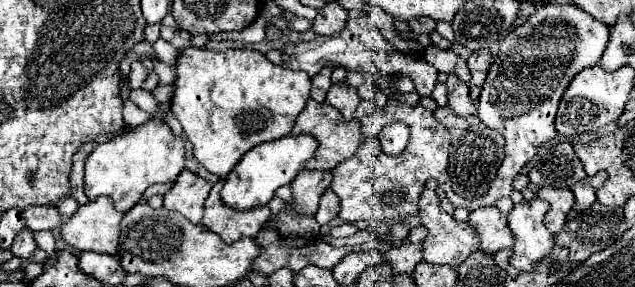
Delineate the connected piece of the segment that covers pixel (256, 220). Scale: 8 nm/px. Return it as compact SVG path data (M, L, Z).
M223 181L213 185L205 201L205 215L201 219L201 225L217 233L225 243L233 243L243 237L255 237L271 215L269 207L257 207L251 211L233 211L221 203L219 195L221 187Z

